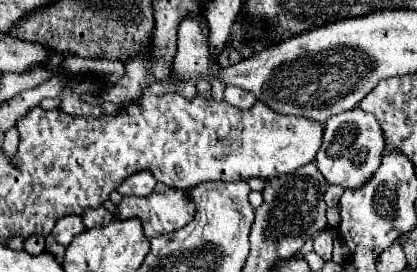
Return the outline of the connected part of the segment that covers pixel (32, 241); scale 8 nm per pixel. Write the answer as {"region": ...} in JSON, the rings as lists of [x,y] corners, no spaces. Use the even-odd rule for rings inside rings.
{"region":[[[41,234],[37,236],[31,236],[29,240],[25,240],[25,250],[29,254],[41,254],[45,250],[45,238]]]}

